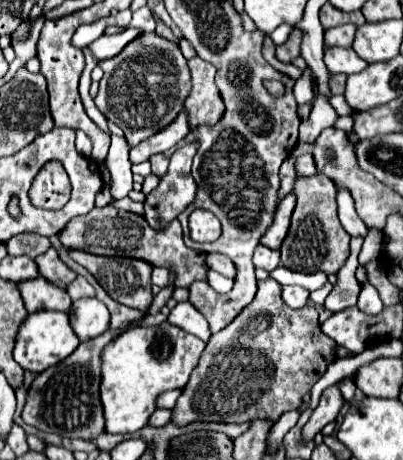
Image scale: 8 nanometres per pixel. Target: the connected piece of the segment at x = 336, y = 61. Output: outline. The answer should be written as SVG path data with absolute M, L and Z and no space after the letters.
M328 47L324 49L324 63L330 73L360 73L362 69L368 67L364 59L356 55L354 49L344 49L344 47Z

